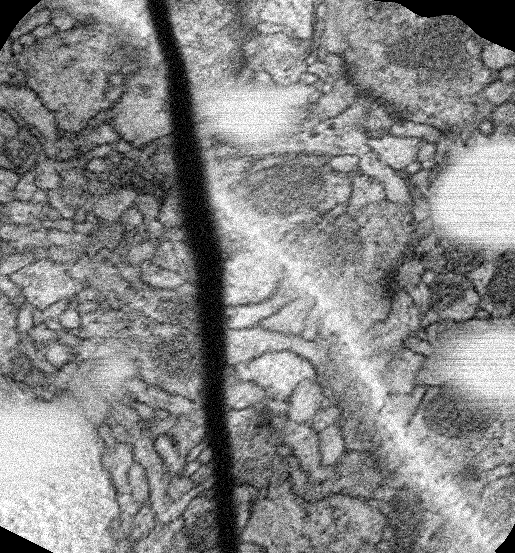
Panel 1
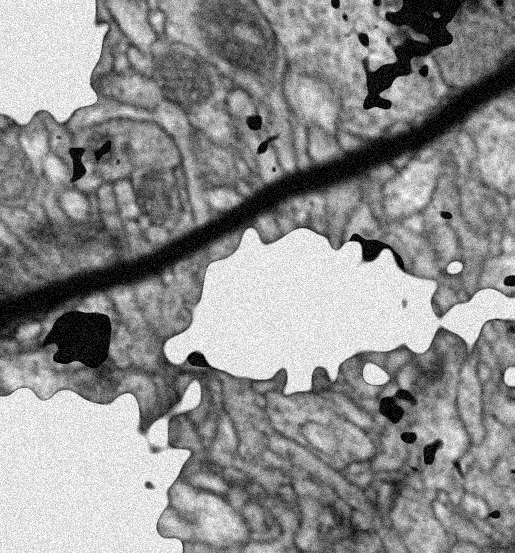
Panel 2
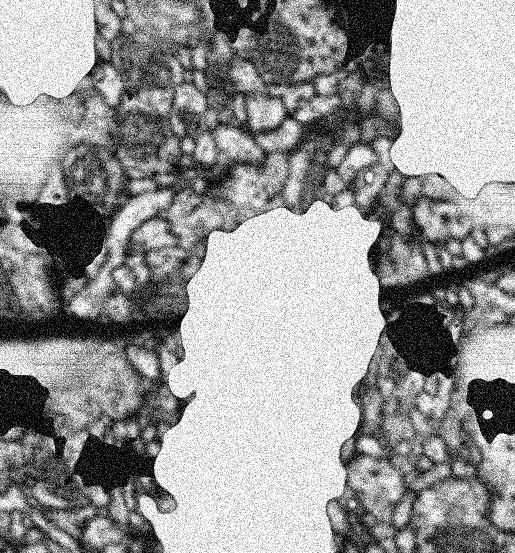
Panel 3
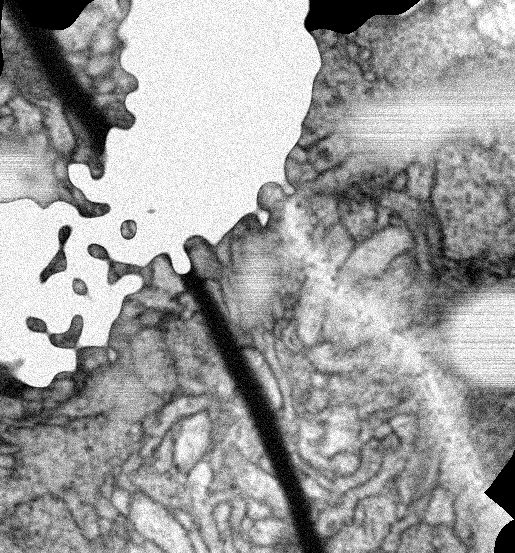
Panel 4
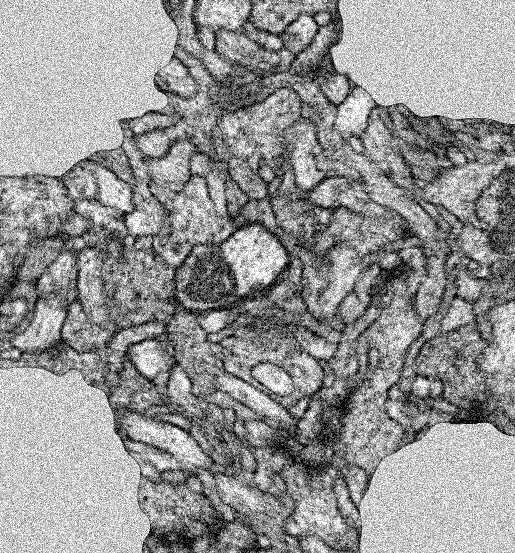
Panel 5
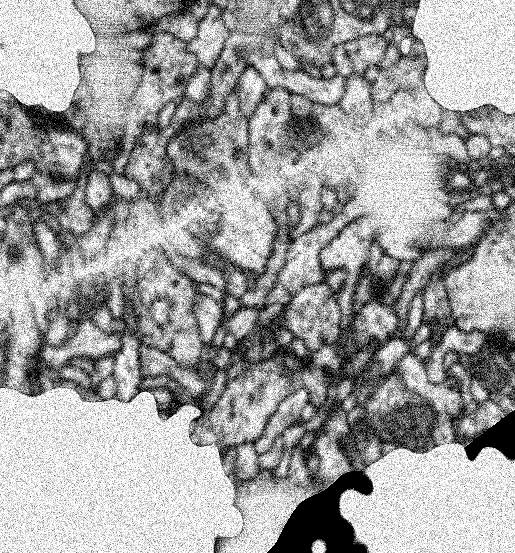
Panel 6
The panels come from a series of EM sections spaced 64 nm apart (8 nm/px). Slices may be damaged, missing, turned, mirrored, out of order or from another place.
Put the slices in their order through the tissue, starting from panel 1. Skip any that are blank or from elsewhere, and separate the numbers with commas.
1, 3, 6, 2, 5, 4

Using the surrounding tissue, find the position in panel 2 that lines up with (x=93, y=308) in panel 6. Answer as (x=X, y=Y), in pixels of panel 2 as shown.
(x=290, y=487)

